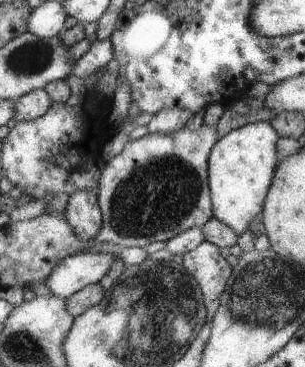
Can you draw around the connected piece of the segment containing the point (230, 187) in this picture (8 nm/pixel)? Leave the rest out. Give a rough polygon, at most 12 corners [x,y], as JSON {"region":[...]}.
{"region":[[269,122],[211,147],[212,217],[238,236],[259,216],[277,159]]}

